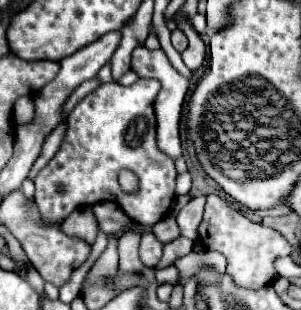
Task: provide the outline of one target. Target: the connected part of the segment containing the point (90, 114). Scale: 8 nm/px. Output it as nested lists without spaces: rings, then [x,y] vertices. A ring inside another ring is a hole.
[[[140,78],[132,86],[122,86],[118,82],[108,82],[96,88],[92,94],[88,94],[78,106],[70,112],[66,118],[66,134],[62,138],[62,144],[54,158],[38,172],[34,184],[36,194],[34,200],[40,208],[40,214],[48,222],[62,222],[68,218],[68,214],[80,206],[94,206],[96,202],[116,202],[132,220],[144,226],[152,226],[158,220],[162,220],[170,204],[174,200],[174,182],[176,182],[176,170],[174,162],[162,154],[156,148],[156,120],[152,102],[160,90],[160,82],[152,78]],[[122,170],[132,170],[138,176],[138,190],[136,192],[124,192],[118,184],[118,174]]]

